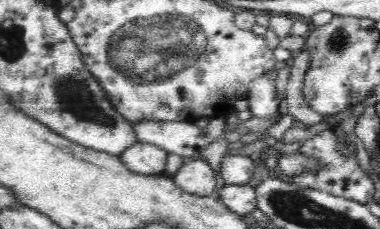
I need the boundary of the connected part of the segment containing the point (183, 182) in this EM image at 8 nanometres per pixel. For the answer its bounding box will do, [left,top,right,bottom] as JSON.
[173,156,216,196]

